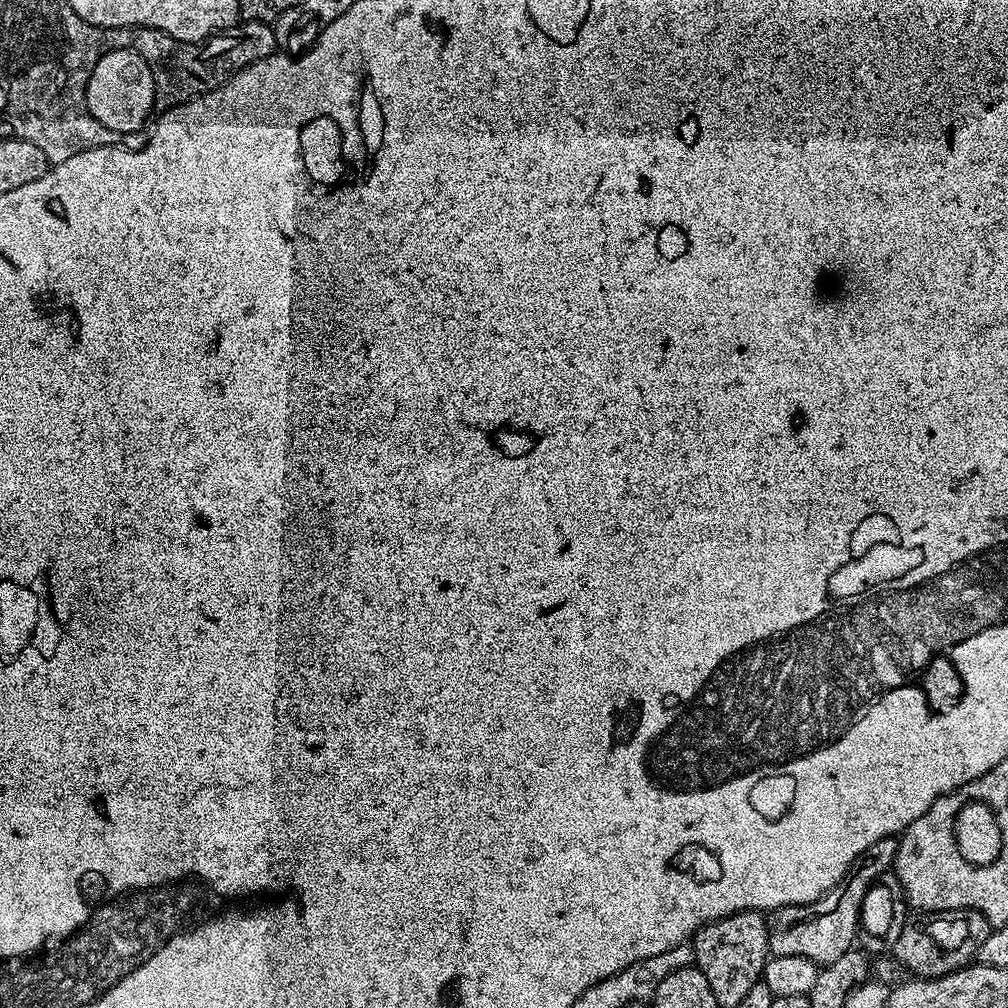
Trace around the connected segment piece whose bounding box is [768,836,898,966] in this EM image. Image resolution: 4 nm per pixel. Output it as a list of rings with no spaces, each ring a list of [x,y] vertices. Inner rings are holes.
[[[885,836],[874,846],[870,846],[855,862],[848,867],[848,875],[843,876],[835,886],[822,898],[818,898],[809,904],[795,904],[785,908],[777,908],[771,913],[768,920],[768,951],[774,956],[794,954],[798,958],[810,958],[817,966],[823,966],[842,958],[842,954],[853,951],[858,940],[860,928],[860,914],[869,899],[868,887],[883,874],[884,871],[893,867],[896,858],[897,837]]]

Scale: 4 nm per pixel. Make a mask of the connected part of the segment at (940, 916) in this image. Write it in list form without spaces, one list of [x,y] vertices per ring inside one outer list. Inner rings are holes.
[[[973,908],[920,914],[917,917],[917,920],[908,918],[901,923],[900,933],[891,944],[890,952],[893,952],[891,955],[899,967],[901,964],[906,971],[912,972],[908,974],[925,980],[937,980],[940,976],[967,968],[976,960],[976,951],[982,942],[986,942],[993,929],[986,917]]]

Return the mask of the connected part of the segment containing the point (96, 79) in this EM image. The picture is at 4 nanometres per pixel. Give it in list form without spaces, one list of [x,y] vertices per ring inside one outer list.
[[[131,47],[115,48],[98,58],[98,66],[94,66],[86,86],[86,102],[90,114],[102,126],[127,134],[149,123],[148,115],[156,104],[156,76],[144,56],[147,55],[143,51]]]

